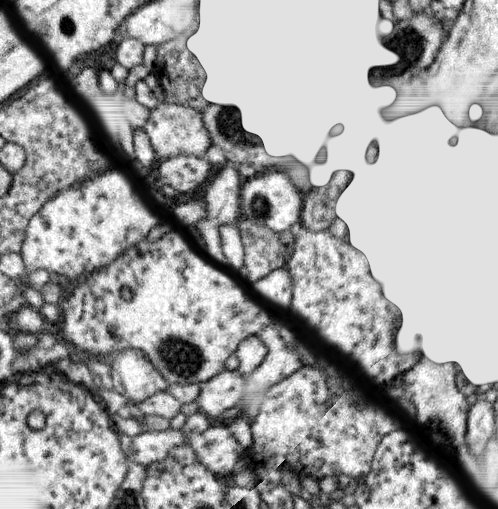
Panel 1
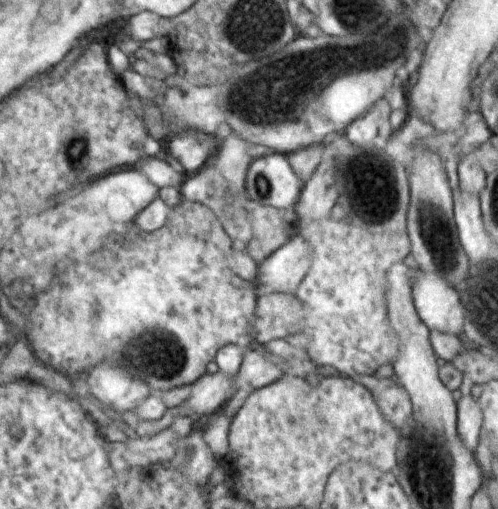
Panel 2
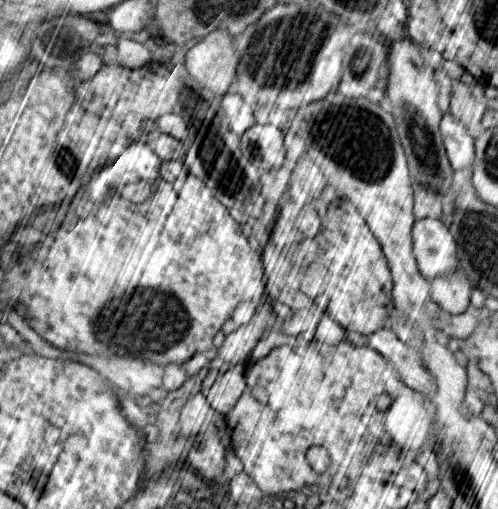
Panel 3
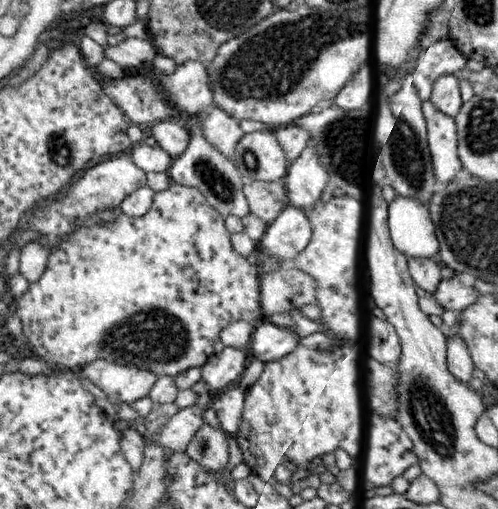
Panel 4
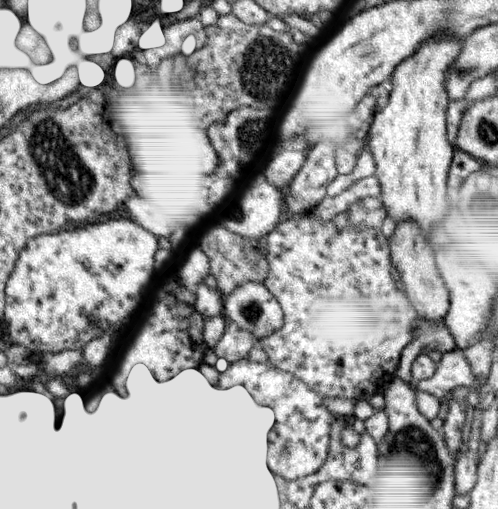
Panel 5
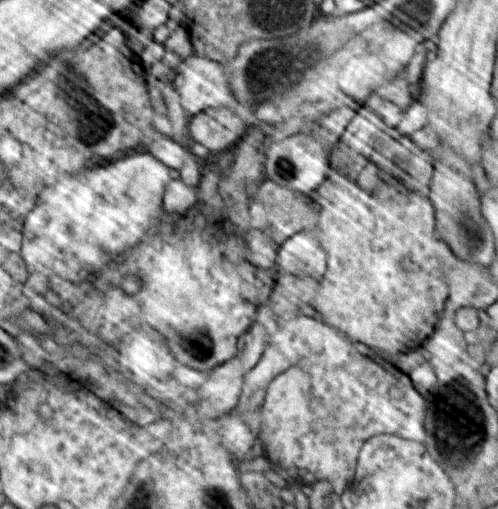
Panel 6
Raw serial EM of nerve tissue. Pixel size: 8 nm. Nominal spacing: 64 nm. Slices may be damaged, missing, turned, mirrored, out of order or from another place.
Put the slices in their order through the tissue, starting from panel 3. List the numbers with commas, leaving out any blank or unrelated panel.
3, 4, 2, 1, 6, 5

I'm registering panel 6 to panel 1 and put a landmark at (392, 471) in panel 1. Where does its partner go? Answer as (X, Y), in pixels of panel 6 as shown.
(377, 477)

